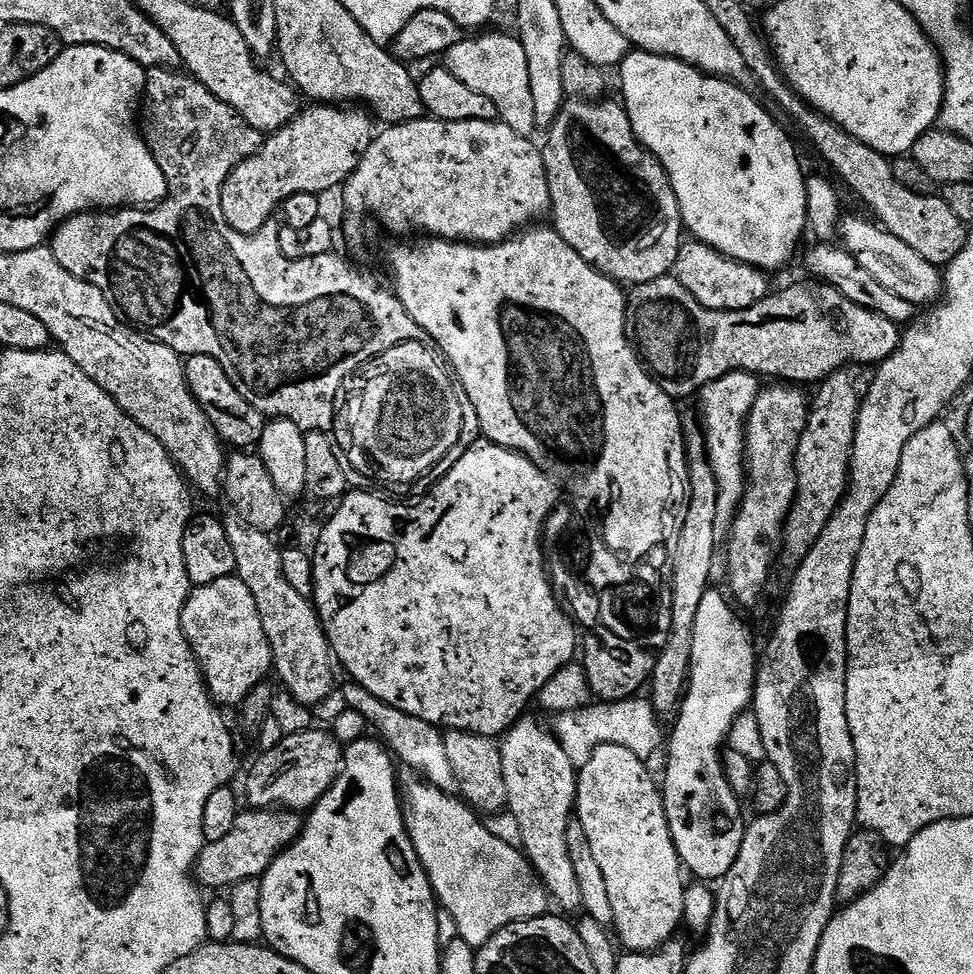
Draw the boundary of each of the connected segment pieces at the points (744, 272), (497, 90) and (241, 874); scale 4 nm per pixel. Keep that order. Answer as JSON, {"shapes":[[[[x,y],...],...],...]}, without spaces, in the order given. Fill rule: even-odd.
{"shapes":[[[[689,239],[681,243],[674,275],[678,282],[682,282],[682,286],[686,286],[686,290],[690,290],[690,294],[694,294],[698,303],[719,312],[746,310],[770,295],[769,277],[760,269],[731,260],[700,240]]],[[[492,32],[489,36],[476,34],[458,42],[450,51],[444,53],[442,60],[465,86],[470,86],[477,94],[482,94],[498,106],[498,114],[503,123],[508,124],[518,134],[529,138],[537,135],[534,118],[534,94],[530,91],[530,70],[526,63],[526,50],[522,50],[522,42],[515,35],[503,36],[500,32]]],[[[258,808],[241,811],[238,822],[222,842],[207,842],[194,865],[194,876],[201,889],[224,888],[263,877],[264,872],[300,836],[305,817],[289,809]]]]}

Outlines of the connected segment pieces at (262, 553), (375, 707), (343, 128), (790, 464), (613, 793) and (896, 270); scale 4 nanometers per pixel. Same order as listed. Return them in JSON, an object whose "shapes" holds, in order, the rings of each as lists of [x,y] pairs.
{"shapes":[[[[239,518],[227,521],[226,527],[230,546],[234,546],[235,575],[246,582],[250,594],[254,594],[258,614],[262,614],[262,630],[266,630],[266,638],[270,642],[274,676],[284,683],[285,690],[298,703],[309,706],[321,704],[337,687],[338,681],[332,673],[332,648],[328,644],[315,603],[309,597],[298,594],[298,590],[286,582],[286,574],[282,574],[281,545],[276,545],[269,533]]],[[[353,680],[346,681],[345,685],[341,685],[340,691],[346,699],[347,710],[342,714],[342,718],[338,718],[334,725],[334,735],[341,745],[347,746],[365,739],[368,728],[368,720],[372,720],[373,724],[378,728],[381,739],[387,744],[387,747],[395,754],[397,759],[400,758],[405,763],[404,766],[411,771],[420,775],[427,783],[434,785],[444,791],[453,791],[457,787],[453,770],[450,767],[450,761],[447,760],[446,746],[444,744],[444,735],[441,729],[434,727],[428,722],[424,722],[420,718],[414,718],[413,715],[403,714],[400,710],[395,710],[388,703],[382,702],[378,698],[374,698],[369,691]]],[[[327,104],[308,107],[312,108],[305,107],[286,127],[269,135],[259,151],[226,178],[222,186],[222,214],[234,230],[247,236],[262,230],[290,194],[325,194],[331,188],[339,189],[360,165],[362,154],[370,150],[374,120],[363,107]]],[[[776,382],[759,393],[748,419],[744,425],[744,462],[746,465],[746,483],[744,496],[740,499],[736,515],[730,525],[732,533],[728,536],[728,584],[732,587],[731,595],[736,595],[737,605],[745,604],[752,608],[764,596],[764,583],[772,576],[772,540],[779,541],[784,531],[784,520],[792,508],[796,497],[796,451],[800,445],[800,435],[808,421],[810,400],[803,396],[801,389]]],[[[601,745],[594,750],[590,762],[578,769],[576,777],[574,812],[582,830],[586,830],[590,850],[594,850],[594,858],[602,870],[602,878],[606,878],[606,894],[610,894],[610,910],[614,910],[612,924],[615,935],[630,952],[655,952],[677,935],[676,927],[680,928],[684,924],[686,872],[668,825],[664,797],[658,787],[657,777],[655,780],[647,767],[646,761],[626,746]]],[[[845,215],[838,225],[838,236],[845,251],[855,258],[858,266],[863,266],[870,273],[870,278],[878,281],[878,286],[886,286],[898,298],[917,306],[932,306],[941,299],[944,290],[944,277],[937,265],[926,262],[922,254],[910,250],[902,238],[894,238],[879,223],[862,220],[858,216]]]]}

